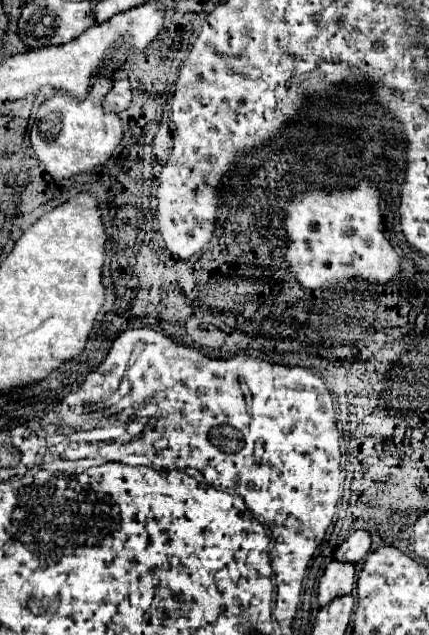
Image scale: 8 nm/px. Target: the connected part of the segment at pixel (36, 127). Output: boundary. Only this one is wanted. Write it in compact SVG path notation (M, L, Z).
M99 73L85 99L79 101L71 95L55 93L35 113L33 125L29 129L29 139L37 159L45 165L51 177L69 179L73 175L93 171L115 153L117 145L123 139L123 121L119 115L105 113L101 107L101 99L111 89L111 83L111 77Z

